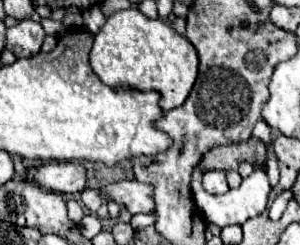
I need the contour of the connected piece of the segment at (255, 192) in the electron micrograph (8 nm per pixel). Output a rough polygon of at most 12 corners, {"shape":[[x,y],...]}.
{"shape":[[254,169],[238,189],[210,195],[192,179],[204,219],[218,227],[244,225],[266,209],[270,183]]}

